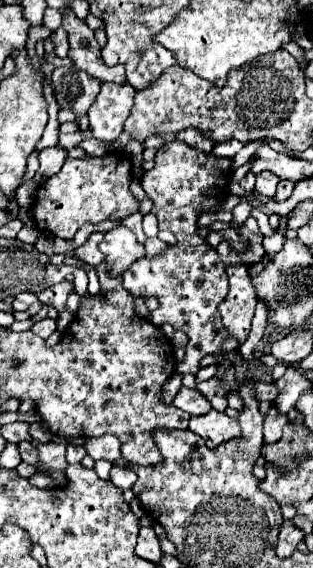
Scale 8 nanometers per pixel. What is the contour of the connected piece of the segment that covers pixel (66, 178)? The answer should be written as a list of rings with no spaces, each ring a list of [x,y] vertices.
[[[115,151],[103,157],[65,159],[63,169],[39,185],[35,201],[31,205],[33,223],[37,229],[55,237],[71,241],[81,225],[97,225],[105,219],[123,219],[139,211],[139,201],[129,191],[131,183],[131,159]]]

